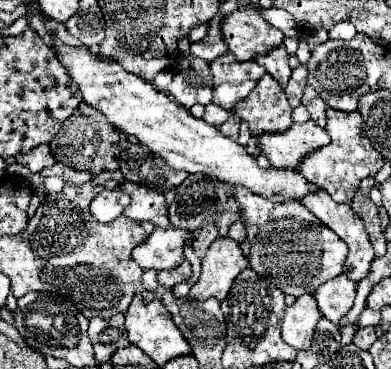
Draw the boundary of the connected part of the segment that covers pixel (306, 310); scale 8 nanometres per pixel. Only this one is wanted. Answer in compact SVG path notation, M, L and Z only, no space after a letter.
M303 294L295 300L293 306L285 308L285 318L281 324L281 336L283 340L293 346L295 350L309 350L315 324L319 322L321 312L317 308L317 302L313 296Z

